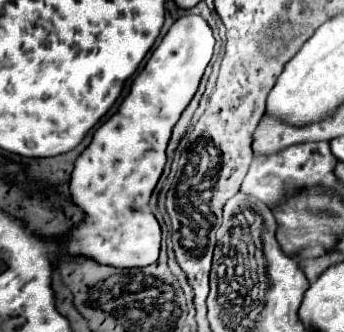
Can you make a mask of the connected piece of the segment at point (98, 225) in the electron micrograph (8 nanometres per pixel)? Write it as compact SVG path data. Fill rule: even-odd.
M182 16L178 18L168 34L162 38L160 46L152 52L142 72L134 78L128 96L122 100L118 112L110 116L96 132L90 146L76 160L70 192L78 206L86 212L86 222L70 232L72 240L68 244L70 254L88 254L88 258L96 258L98 262L116 266L116 268L144 268L158 260L162 230L152 214L148 202L160 180L162 168L166 164L166 144L170 140L172 126L192 100L198 82L212 58L214 36L210 26L202 16Z

